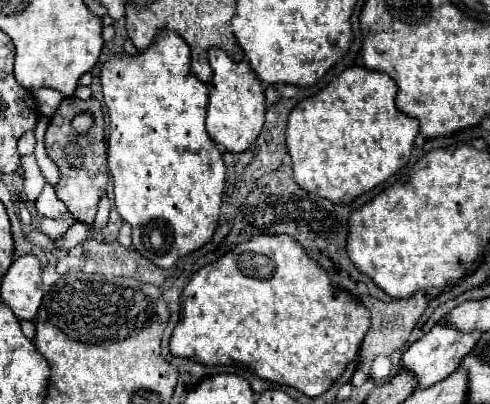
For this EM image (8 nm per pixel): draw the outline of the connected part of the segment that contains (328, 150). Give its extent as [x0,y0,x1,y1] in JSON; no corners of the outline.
[286,66,418,204]

